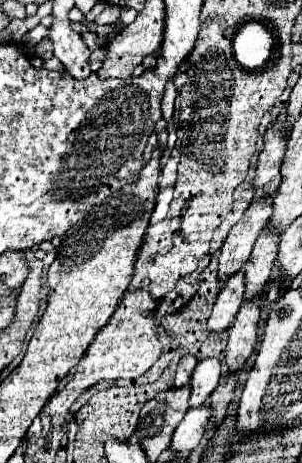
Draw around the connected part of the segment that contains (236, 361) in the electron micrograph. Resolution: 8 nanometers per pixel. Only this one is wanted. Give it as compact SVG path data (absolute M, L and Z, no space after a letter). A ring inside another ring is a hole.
M258 299L244 301L232 327L228 329L230 339L228 339L224 361L232 373L238 371L246 363L246 359L252 355L254 345L258 341L258 321L260 321Z

